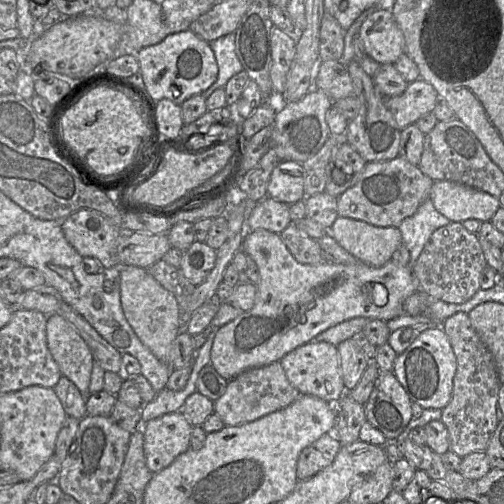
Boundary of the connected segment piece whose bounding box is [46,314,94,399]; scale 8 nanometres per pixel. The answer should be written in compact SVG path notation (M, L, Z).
M59 314L47 316L46 340L47 347L61 374L71 380L87 399L90 395L89 385L94 359L86 342L81 338L77 330Z

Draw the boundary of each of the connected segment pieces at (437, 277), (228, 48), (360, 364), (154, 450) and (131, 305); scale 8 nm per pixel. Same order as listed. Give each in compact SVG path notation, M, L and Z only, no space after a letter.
M451 222L431 234L413 266L413 275L418 287L431 297L462 304L481 289L481 274L486 265L477 234L469 232L461 222Z
M235 32L221 36L209 43L217 62L218 75L216 81L201 93L205 99L216 89L224 87L232 76L243 70L235 52Z
M350 338L336 346L342 372L342 379L346 390L352 390L360 381L363 373L370 364L370 360Z
M181 412L167 413L142 425L146 464L153 474L190 449L192 428Z
M120 265L120 301L126 320L141 342L161 362L169 364L169 350L180 333L179 305L145 268Z

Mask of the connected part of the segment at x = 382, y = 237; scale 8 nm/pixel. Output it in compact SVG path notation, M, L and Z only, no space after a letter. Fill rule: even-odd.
M340 216L329 228L329 234L348 253L372 267L381 267L390 261L395 250L403 243L398 227L378 227L361 220Z

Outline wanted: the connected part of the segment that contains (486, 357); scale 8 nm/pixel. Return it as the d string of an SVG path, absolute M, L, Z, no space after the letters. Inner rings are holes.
M457 312L442 323L457 360L457 369L453 379L452 396L441 410L441 421L449 433L449 449L461 458L486 450L499 423L496 416L499 380L492 354L480 339L471 324L469 315Z

